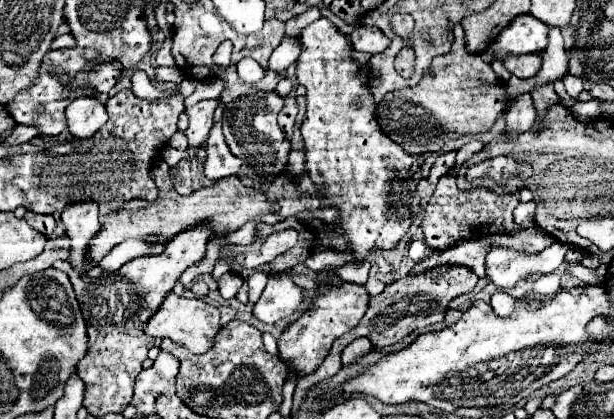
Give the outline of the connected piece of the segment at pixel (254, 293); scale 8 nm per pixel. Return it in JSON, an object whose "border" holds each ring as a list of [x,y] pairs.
{"border":[[[255,272],[255,274],[249,278],[249,302],[251,302],[251,304],[255,304],[255,302],[259,300],[265,284],[267,284],[267,274],[263,274],[263,272]]]}

